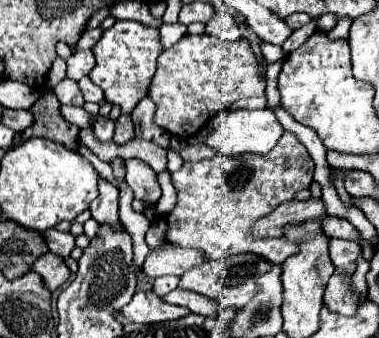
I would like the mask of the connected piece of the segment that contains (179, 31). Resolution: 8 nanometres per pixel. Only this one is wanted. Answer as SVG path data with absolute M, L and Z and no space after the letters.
M174 23L174 24L163 24L159 28L160 40L164 49L171 48L177 41L187 34L187 26Z

